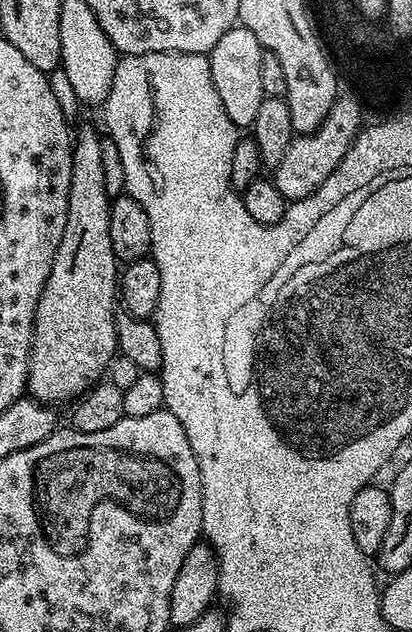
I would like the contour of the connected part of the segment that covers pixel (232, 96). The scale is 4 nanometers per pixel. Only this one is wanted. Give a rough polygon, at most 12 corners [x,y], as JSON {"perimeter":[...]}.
{"perimeter":[[250,30],[207,53],[226,118],[251,129],[265,94],[264,47]]}

